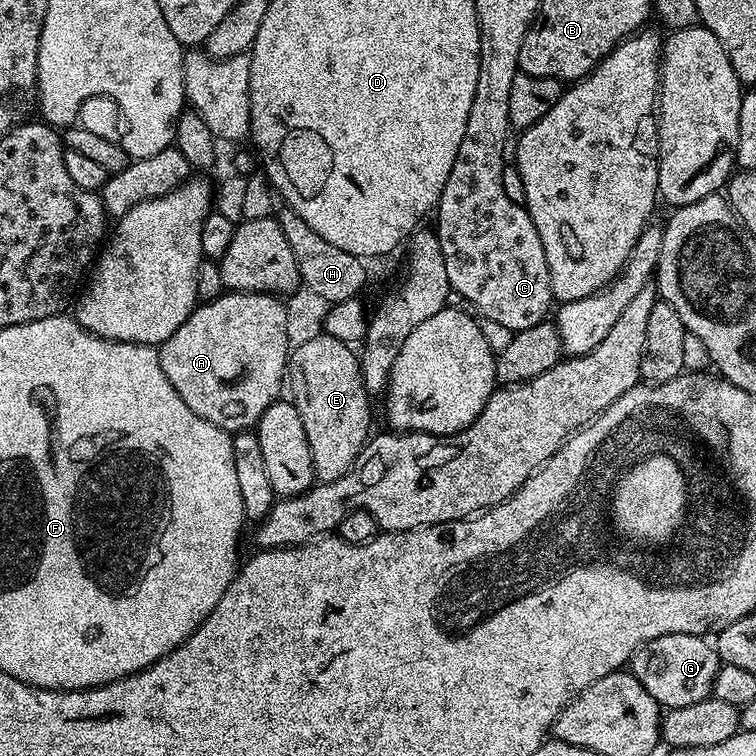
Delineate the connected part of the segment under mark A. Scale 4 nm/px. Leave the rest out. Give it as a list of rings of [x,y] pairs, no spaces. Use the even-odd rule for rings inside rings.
[[[225,291],[218,298],[197,303],[186,322],[159,345],[162,374],[166,374],[170,386],[178,390],[182,402],[186,402],[198,418],[214,422],[214,426],[229,434],[255,429],[265,410],[281,395],[290,349],[286,332],[287,307],[279,298],[271,291]]]

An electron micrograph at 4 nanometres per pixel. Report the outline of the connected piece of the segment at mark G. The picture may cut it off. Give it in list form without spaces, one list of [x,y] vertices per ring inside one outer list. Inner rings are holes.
[[[662,634],[662,638],[646,642],[633,654],[630,671],[642,686],[646,686],[650,698],[658,701],[661,709],[667,710],[707,700],[712,695],[714,678],[721,663],[715,647],[703,636]]]

